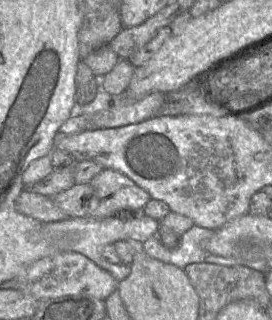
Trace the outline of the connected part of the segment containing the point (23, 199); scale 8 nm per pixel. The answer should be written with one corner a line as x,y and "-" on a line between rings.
24,189
19,194
16,207
19,212
43,223
63,221
69,218
52,198

